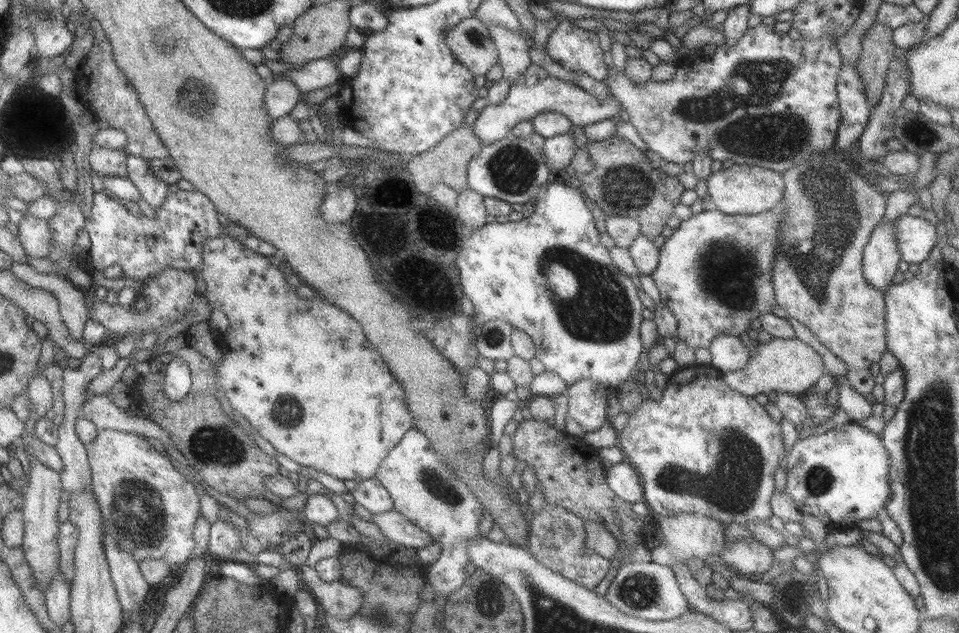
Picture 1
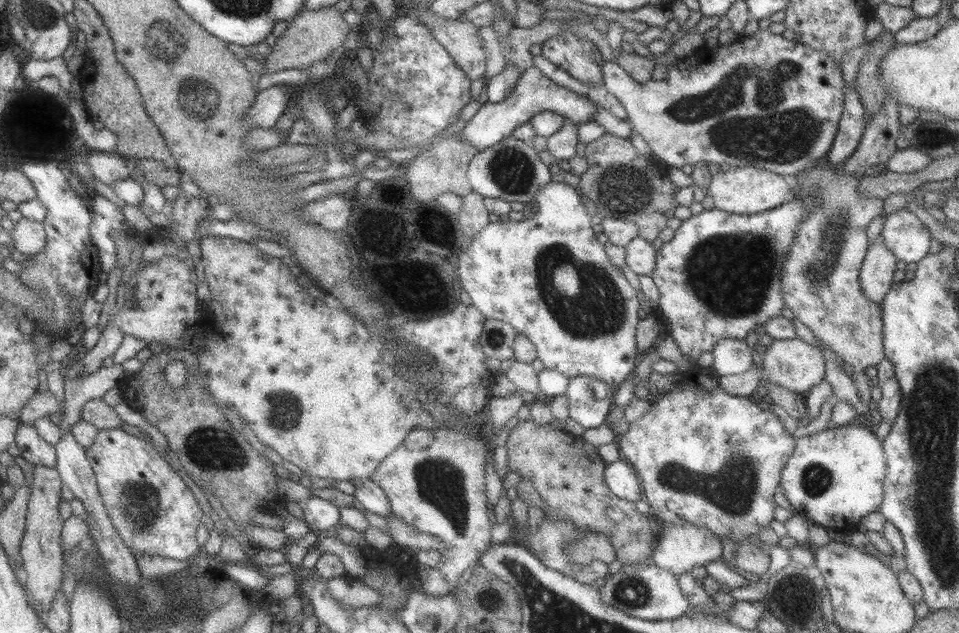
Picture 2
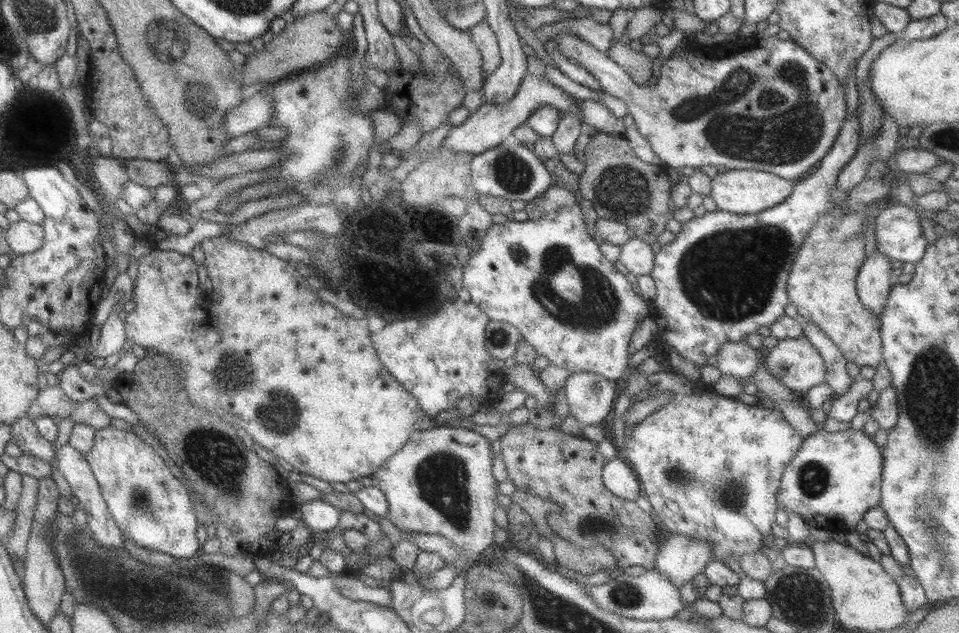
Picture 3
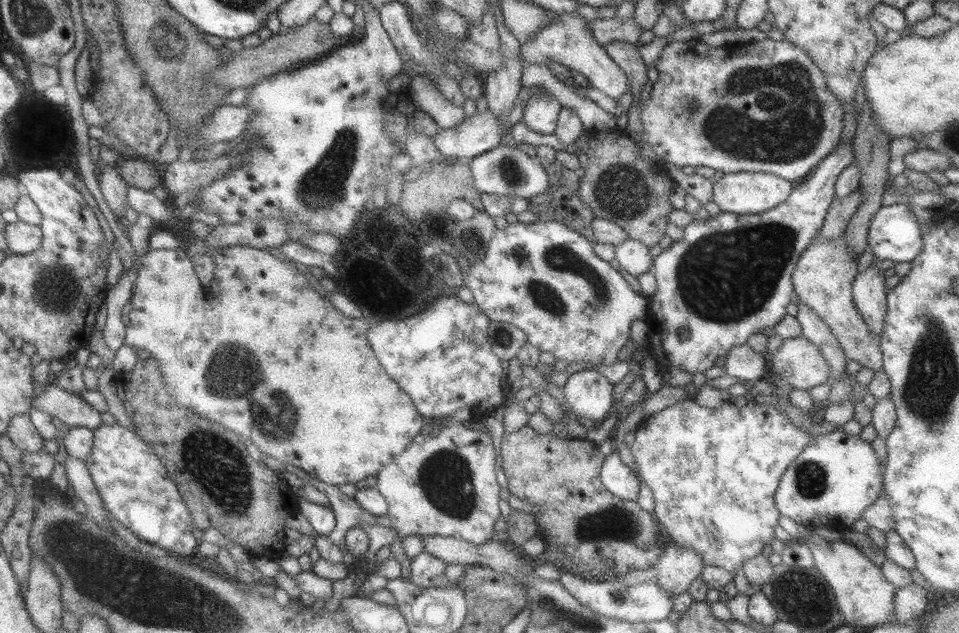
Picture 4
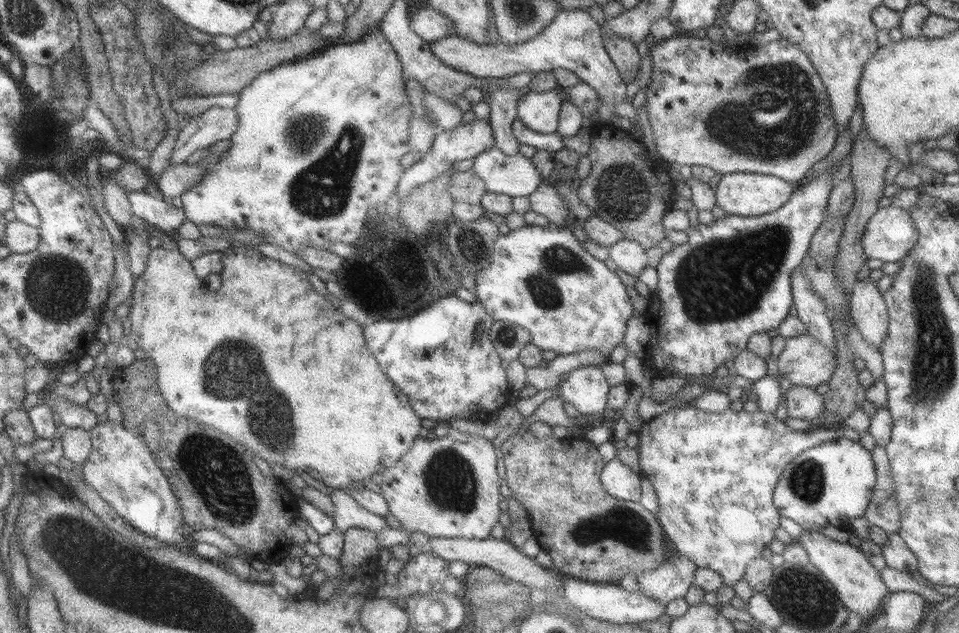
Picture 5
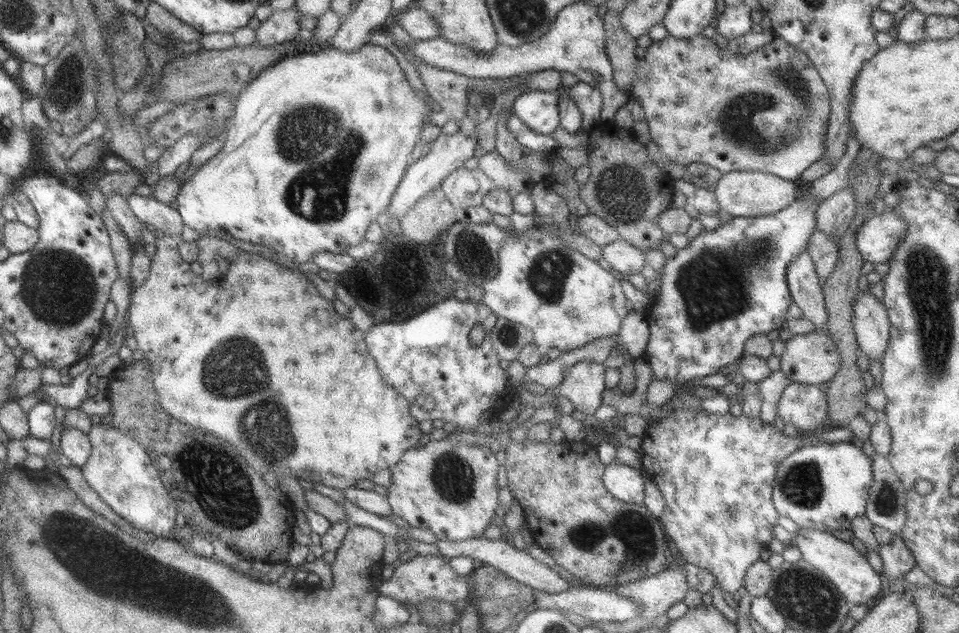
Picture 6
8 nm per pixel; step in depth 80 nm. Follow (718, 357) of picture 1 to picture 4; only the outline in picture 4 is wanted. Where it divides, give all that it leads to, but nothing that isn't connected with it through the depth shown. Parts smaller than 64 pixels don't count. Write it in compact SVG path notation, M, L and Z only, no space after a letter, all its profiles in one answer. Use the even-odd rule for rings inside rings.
M746 342L732 346L723 357L726 374L738 380L756 381L768 372L767 356L753 352Z

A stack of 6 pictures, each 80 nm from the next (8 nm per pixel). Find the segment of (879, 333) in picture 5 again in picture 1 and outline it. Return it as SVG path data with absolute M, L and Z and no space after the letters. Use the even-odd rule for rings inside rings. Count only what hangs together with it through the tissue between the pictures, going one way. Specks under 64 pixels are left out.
M893 221L877 224L862 254L862 275L867 284L883 293L897 272L899 251L894 241Z

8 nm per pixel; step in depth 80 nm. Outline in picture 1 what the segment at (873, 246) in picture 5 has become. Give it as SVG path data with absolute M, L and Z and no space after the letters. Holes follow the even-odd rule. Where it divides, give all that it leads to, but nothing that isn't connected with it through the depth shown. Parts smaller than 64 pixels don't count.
M908 213L893 221L894 241L900 259L908 264L919 264L927 260L927 254L936 244L936 228L922 216Z

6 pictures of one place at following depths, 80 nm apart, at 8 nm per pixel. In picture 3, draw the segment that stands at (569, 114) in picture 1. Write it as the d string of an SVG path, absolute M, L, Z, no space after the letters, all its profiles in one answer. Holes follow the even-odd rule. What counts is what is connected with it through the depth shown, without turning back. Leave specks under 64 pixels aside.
M526 72L513 98L505 104L481 103L477 110L469 113L469 116L461 124L448 131L440 143L440 147L445 150L452 150L452 152L466 152L474 156L501 143L506 136L513 132L514 128L525 123L526 118L537 107L551 105L561 113L567 111L578 116L578 110L574 106L574 102L575 99L563 92L561 88L545 81L545 79L531 77Z

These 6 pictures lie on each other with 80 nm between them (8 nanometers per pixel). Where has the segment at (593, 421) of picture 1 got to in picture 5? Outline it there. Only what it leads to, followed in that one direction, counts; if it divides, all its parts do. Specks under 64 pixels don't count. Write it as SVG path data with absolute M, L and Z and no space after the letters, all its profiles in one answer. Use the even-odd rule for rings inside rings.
M591 364L570 370L558 386L558 395L555 392L554 396L569 402L582 416L590 418L601 414L606 407L609 387L598 365Z

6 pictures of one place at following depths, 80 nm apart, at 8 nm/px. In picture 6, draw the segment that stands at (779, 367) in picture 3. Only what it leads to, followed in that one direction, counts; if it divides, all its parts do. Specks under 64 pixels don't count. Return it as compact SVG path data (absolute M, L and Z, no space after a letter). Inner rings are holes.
M819 331L791 335L780 356L780 371L790 382L818 385L830 381L840 367L834 342Z

